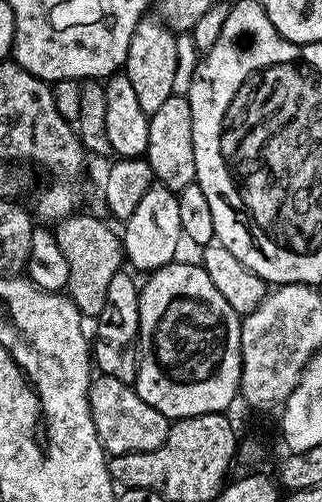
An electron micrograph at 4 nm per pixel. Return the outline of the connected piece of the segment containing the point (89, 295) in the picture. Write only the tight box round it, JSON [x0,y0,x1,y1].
[54,216,125,319]

